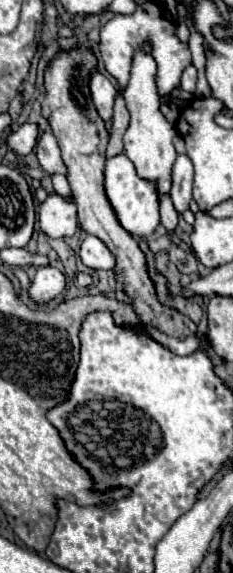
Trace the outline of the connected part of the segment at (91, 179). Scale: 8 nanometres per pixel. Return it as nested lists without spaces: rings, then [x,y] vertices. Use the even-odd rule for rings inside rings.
[[[79,48],[69,54],[65,52],[57,54],[57,58],[50,62],[44,74],[46,95],[41,104],[41,114],[43,118],[49,120],[53,134],[63,152],[63,162],[67,166],[67,180],[79,212],[79,226],[87,234],[93,234],[99,240],[103,240],[111,250],[111,254],[115,256],[115,280],[121,286],[121,290],[131,298],[135,314],[141,318],[141,322],[157,328],[167,336],[179,340],[189,338],[197,332],[197,326],[191,322],[189,316],[183,316],[175,308],[169,308],[159,302],[155,282],[149,276],[147,260],[143,250],[139,248],[137,238],[121,226],[113,206],[107,200],[105,186],[103,186],[105,180],[103,168],[107,158],[103,158],[103,150],[107,146],[109,136],[103,132],[103,120],[97,114],[97,110],[87,110],[87,108],[95,108],[89,94],[89,74],[93,70],[97,70],[97,60],[91,50]],[[58,75],[59,84],[57,84]]]

